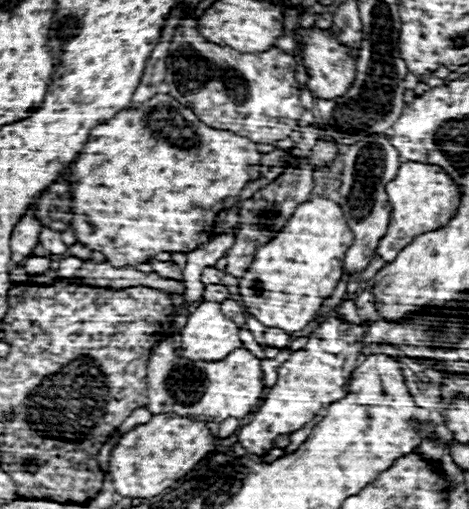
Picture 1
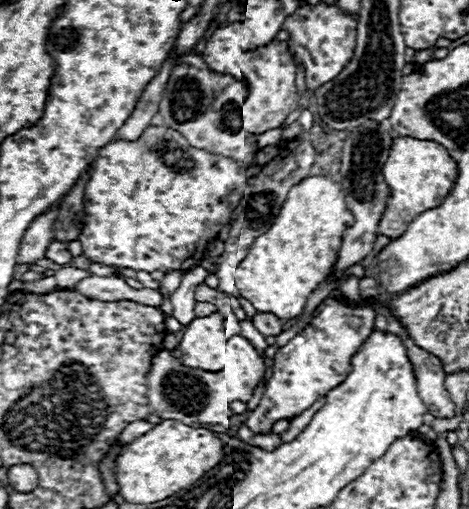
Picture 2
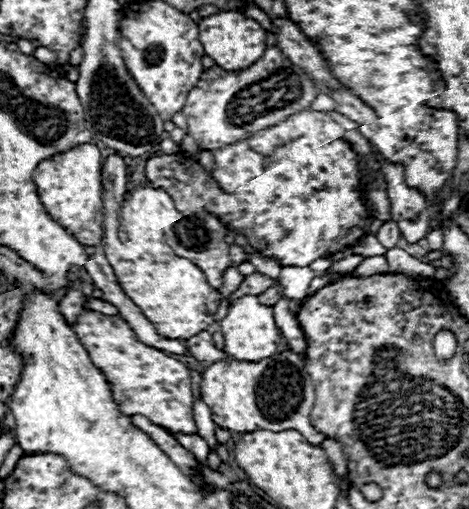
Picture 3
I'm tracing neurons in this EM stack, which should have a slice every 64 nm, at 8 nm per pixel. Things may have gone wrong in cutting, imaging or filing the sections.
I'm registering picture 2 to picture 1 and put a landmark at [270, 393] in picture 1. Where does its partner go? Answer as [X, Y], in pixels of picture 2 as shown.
[271, 379]

